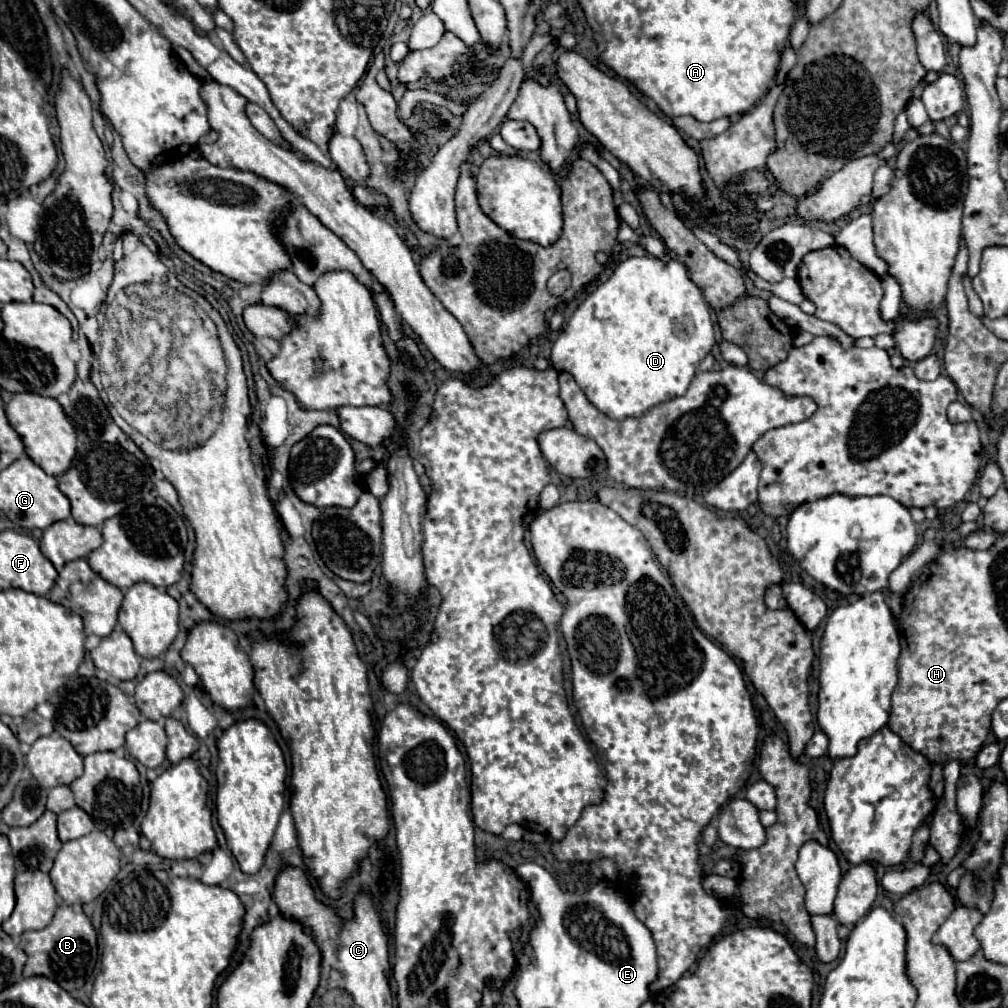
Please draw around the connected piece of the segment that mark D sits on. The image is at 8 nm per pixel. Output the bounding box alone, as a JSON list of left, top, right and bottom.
[552,256,716,420]

